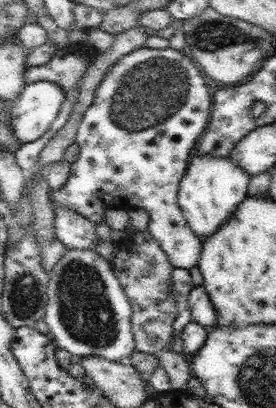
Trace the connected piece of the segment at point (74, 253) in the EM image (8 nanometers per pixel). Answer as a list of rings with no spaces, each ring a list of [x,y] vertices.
[[[66,248],[66,253],[53,266],[49,274],[47,305],[42,319],[49,327],[49,336],[58,348],[65,349],[77,358],[96,355],[108,361],[131,363],[131,355],[136,350],[131,330],[131,304],[128,302],[122,284],[118,281],[109,260],[92,248]]]

